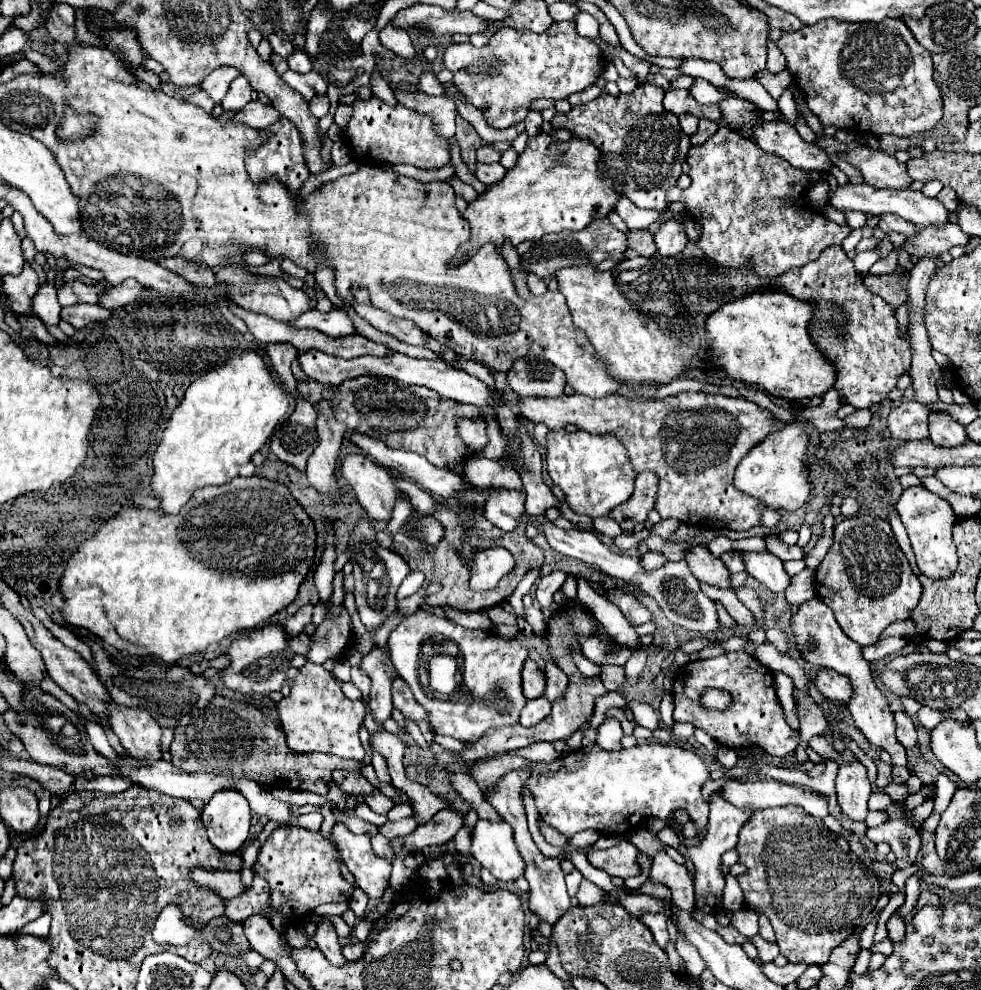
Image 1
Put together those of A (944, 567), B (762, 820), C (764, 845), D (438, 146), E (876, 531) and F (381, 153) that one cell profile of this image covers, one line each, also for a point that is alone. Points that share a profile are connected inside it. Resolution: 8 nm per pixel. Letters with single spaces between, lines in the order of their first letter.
A
B C
D F
E

